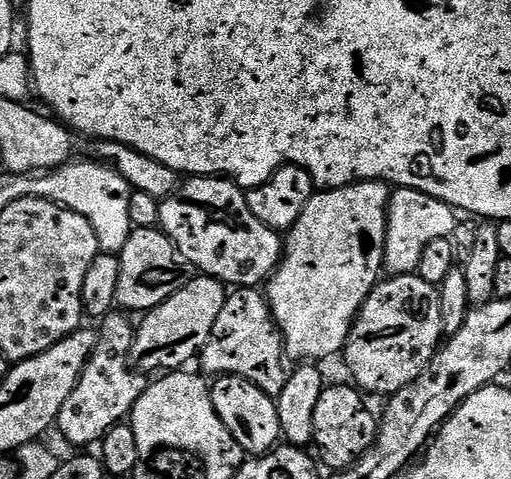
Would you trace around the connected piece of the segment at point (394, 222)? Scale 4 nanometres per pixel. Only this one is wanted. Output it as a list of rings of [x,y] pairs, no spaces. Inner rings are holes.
[[[411,187],[397,188],[391,194],[390,207],[386,210],[385,270],[394,275],[409,275],[417,272],[424,249],[428,249],[432,241],[449,239],[454,232],[455,222],[455,208],[448,206],[444,201],[428,193],[420,193]]]

